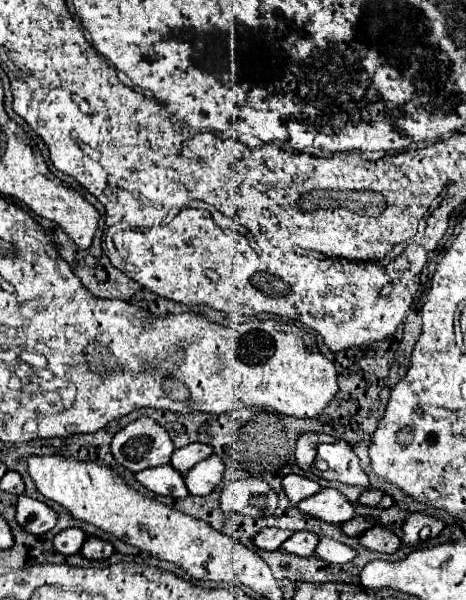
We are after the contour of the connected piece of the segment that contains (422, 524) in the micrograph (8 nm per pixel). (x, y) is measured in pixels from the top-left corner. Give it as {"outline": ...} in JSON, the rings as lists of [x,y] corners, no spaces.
{"outline":[[[410,513],[404,523],[404,537],[406,545],[418,545],[428,537],[436,537],[444,529],[444,521],[426,513]]]}

